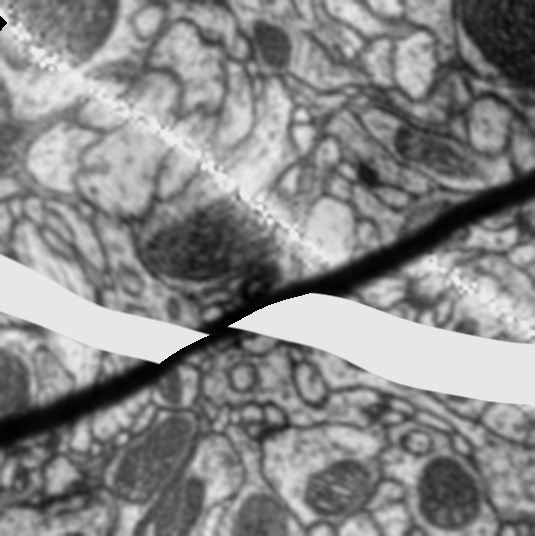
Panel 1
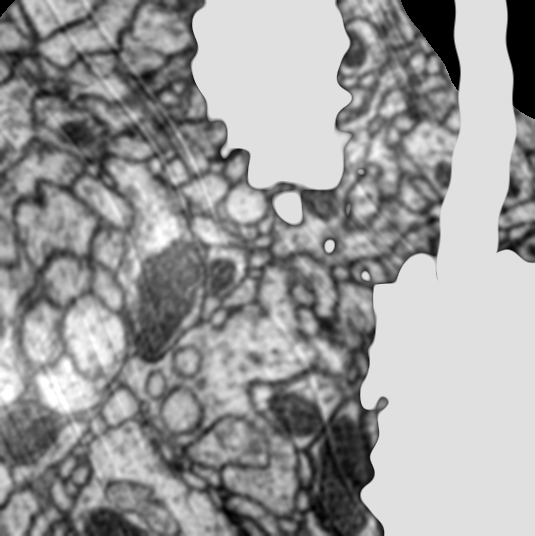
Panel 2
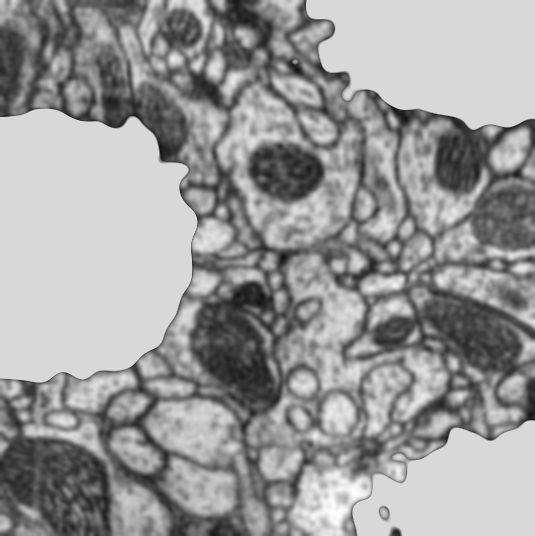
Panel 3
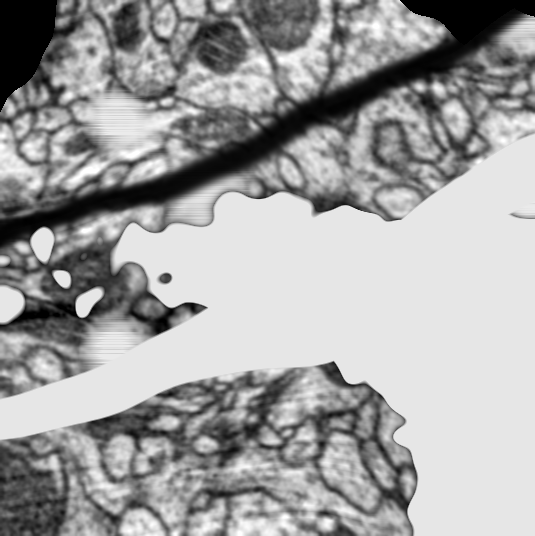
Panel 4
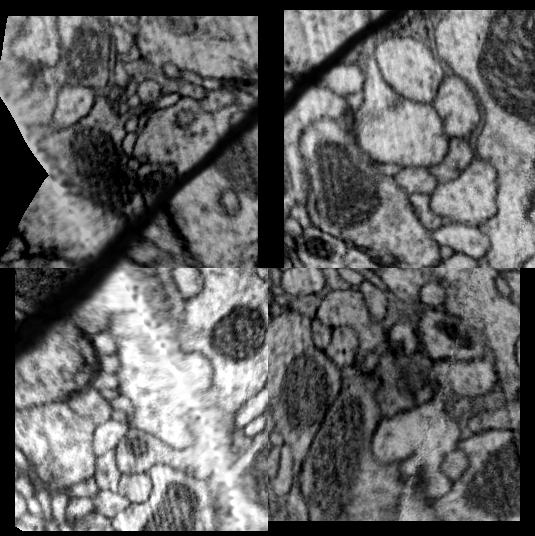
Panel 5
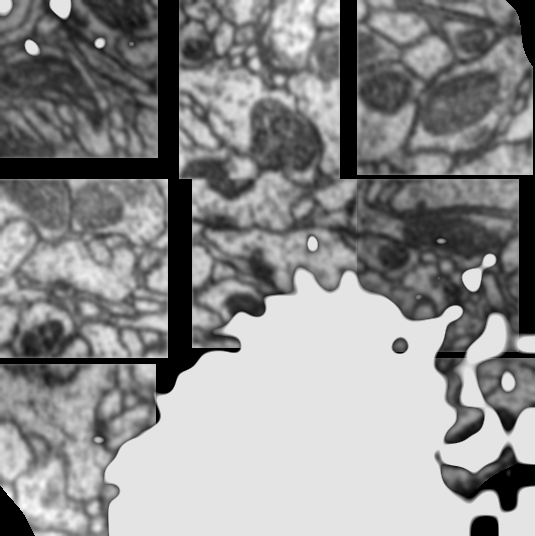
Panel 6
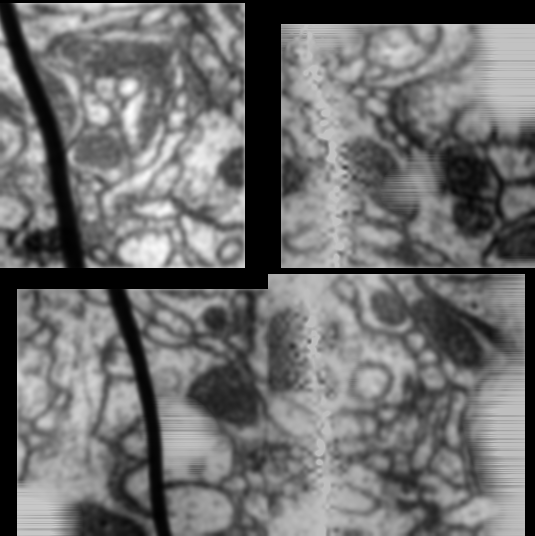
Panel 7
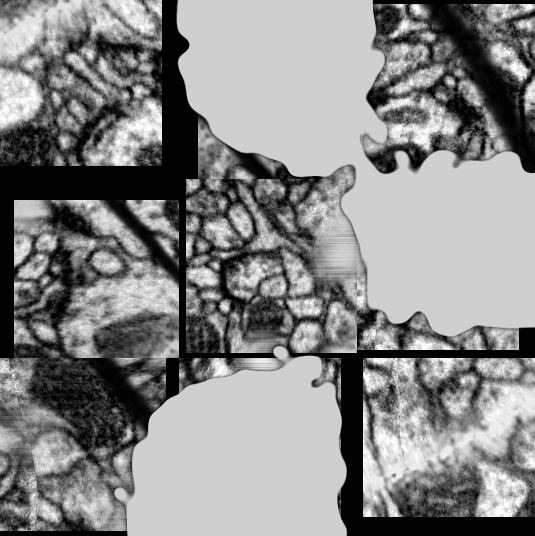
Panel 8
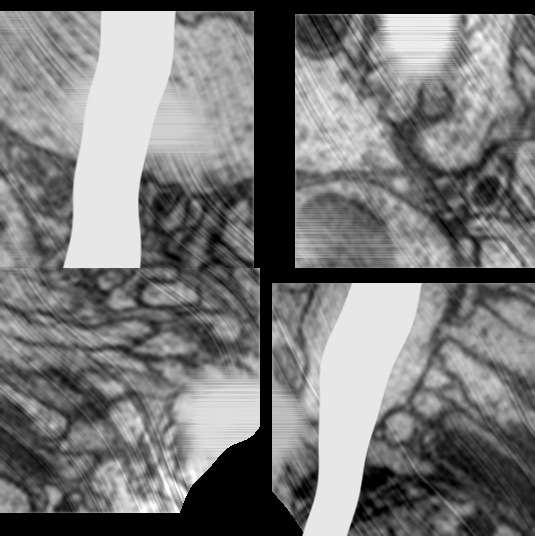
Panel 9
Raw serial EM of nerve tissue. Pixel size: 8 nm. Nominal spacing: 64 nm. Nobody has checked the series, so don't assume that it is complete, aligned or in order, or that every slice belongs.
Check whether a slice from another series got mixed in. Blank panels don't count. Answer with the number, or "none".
9

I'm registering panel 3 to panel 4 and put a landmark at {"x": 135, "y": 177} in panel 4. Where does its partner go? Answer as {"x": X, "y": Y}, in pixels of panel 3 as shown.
{"x": 302, "y": 113}

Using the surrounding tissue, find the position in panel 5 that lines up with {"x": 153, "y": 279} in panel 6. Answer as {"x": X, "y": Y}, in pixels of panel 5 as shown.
{"x": 323, "y": 285}

